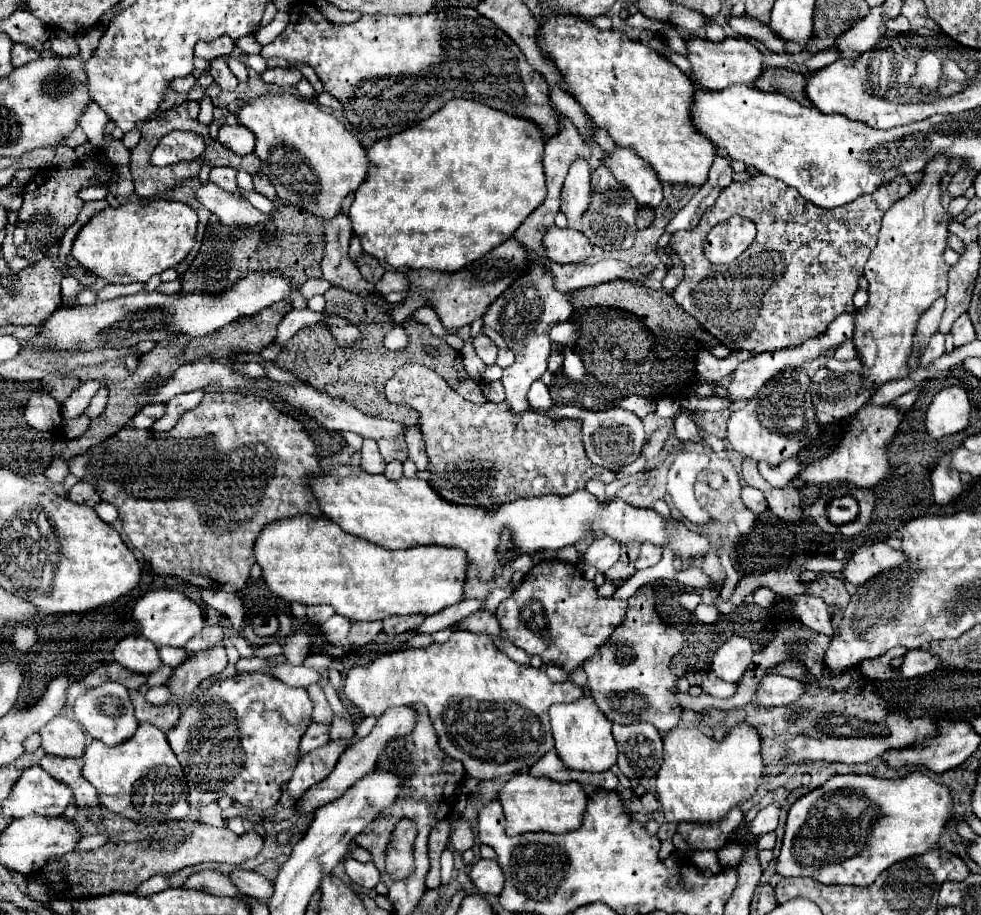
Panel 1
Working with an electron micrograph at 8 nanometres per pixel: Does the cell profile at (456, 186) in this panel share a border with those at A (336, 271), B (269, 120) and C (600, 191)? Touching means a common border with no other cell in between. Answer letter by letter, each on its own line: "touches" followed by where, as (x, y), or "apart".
A: touches (351, 224)
B: touches (368, 169)
C: apart

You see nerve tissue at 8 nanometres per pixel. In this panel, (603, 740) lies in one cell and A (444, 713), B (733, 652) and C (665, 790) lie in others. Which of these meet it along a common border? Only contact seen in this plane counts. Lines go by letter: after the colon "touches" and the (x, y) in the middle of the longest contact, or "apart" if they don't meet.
A: touches (549, 718)
B: apart
C: apart

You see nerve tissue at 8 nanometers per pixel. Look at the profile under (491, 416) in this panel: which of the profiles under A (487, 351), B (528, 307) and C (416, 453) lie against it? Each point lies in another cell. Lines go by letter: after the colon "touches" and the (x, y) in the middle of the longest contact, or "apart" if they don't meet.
A: apart
B: touches (514, 411)
C: touches (424, 445)

